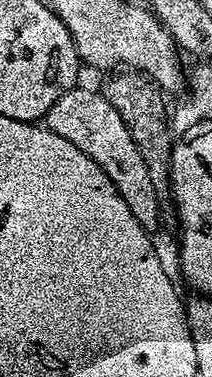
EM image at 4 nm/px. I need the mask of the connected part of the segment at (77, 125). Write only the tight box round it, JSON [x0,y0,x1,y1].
[43,88,162,231]

